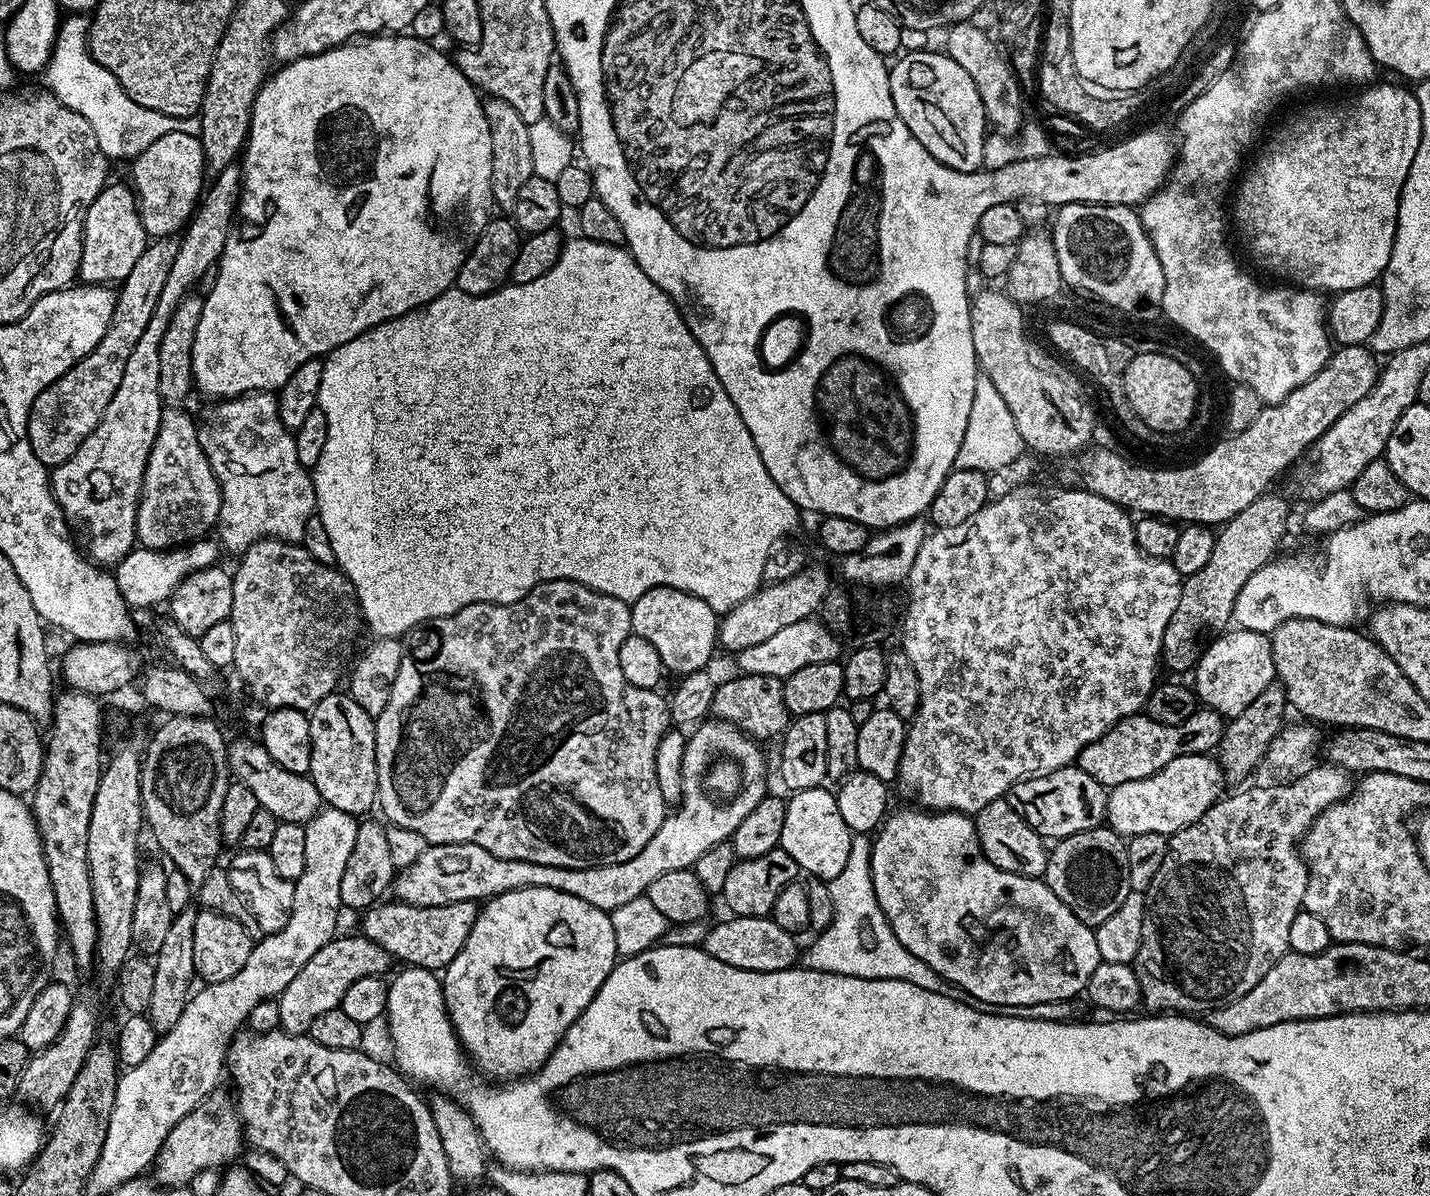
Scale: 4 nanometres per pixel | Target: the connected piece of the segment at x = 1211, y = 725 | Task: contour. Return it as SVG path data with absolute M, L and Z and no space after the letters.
M1206 707L1190 714L1186 722L1178 722L1178 726L1154 722L1147 714L1127 716L1117 722L1109 732L1102 734L1102 738L1083 748L1074 764L1090 774L1090 778L1104 785L1105 789L1111 790L1114 786L1122 786L1122 782L1138 782L1138 778L1150 778L1158 774L1158 770L1174 762L1174 758L1202 756L1219 749L1225 725L1225 717Z

